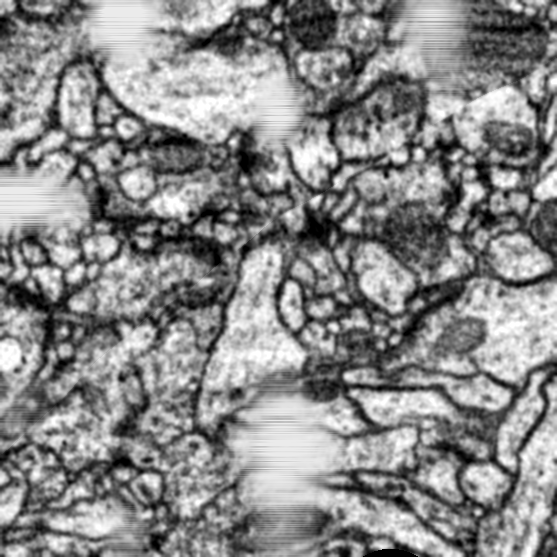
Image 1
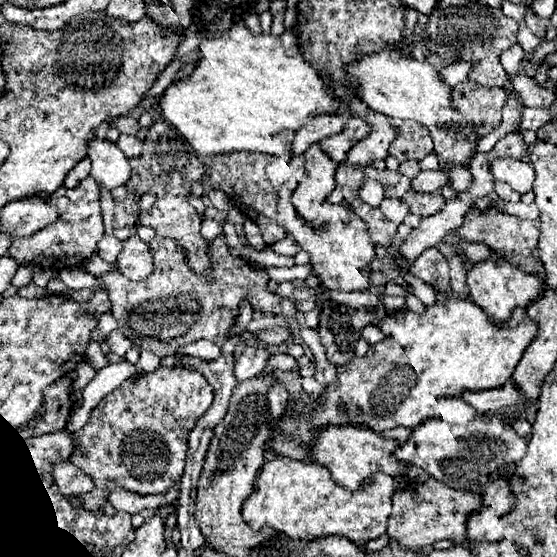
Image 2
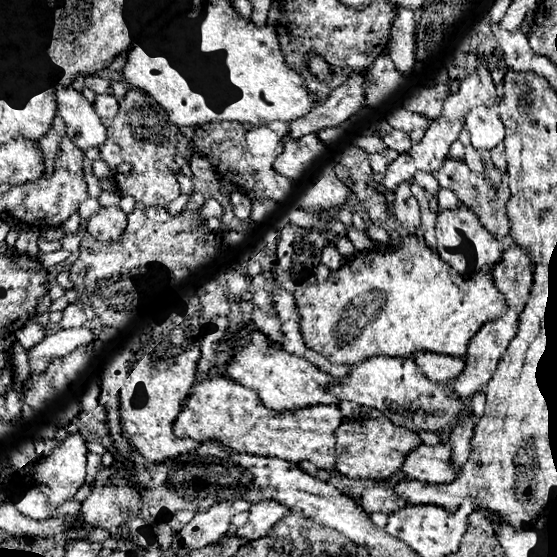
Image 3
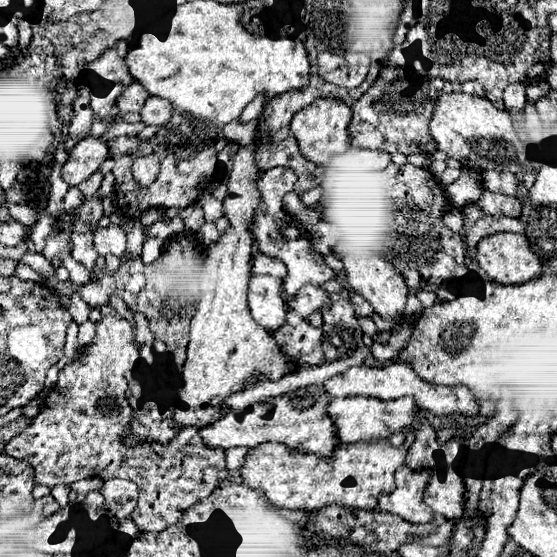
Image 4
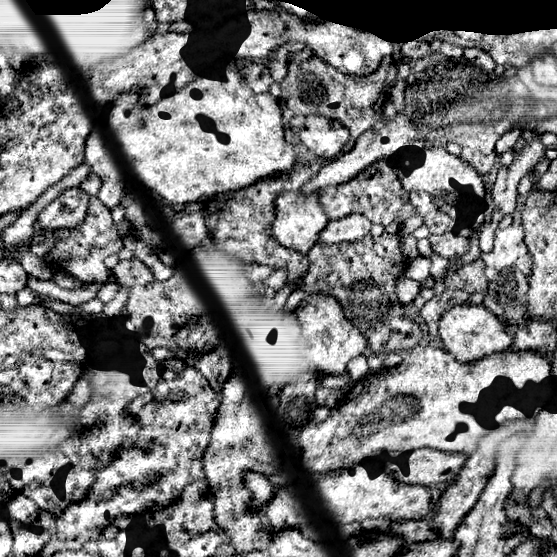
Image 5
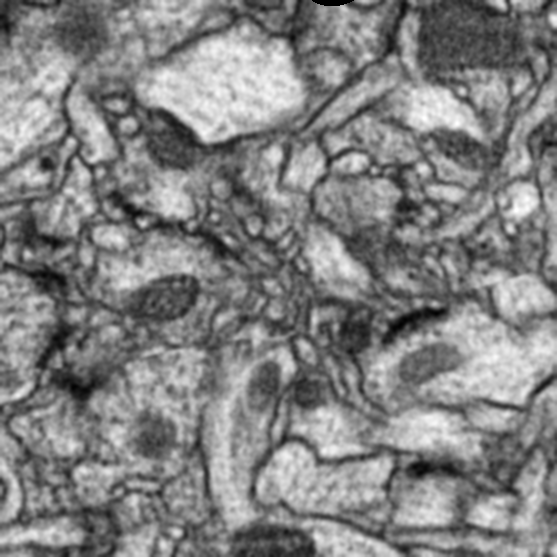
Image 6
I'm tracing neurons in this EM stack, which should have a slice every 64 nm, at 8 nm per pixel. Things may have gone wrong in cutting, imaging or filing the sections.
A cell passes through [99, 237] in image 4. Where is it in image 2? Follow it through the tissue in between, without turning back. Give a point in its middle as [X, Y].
[136, 262]

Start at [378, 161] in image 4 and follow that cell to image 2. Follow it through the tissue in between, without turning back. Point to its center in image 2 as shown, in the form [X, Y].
[375, 147]

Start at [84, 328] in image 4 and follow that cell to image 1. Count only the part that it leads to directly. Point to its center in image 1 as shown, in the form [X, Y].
[65, 349]

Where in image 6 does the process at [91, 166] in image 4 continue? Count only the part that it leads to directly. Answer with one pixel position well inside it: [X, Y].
[37, 174]

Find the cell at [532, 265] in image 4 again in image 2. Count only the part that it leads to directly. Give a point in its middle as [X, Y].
[498, 288]

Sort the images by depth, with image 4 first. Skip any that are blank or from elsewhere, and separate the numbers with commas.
4, 1, 5, 6, 3, 2

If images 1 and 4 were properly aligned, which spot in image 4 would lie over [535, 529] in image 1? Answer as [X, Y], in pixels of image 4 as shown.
[500, 536]

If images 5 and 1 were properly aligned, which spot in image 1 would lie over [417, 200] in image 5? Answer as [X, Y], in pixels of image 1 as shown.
[462, 126]

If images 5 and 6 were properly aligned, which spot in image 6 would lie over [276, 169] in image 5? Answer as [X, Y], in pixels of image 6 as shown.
[288, 107]

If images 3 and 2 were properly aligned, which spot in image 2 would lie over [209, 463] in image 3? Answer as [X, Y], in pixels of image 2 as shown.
[278, 547]

